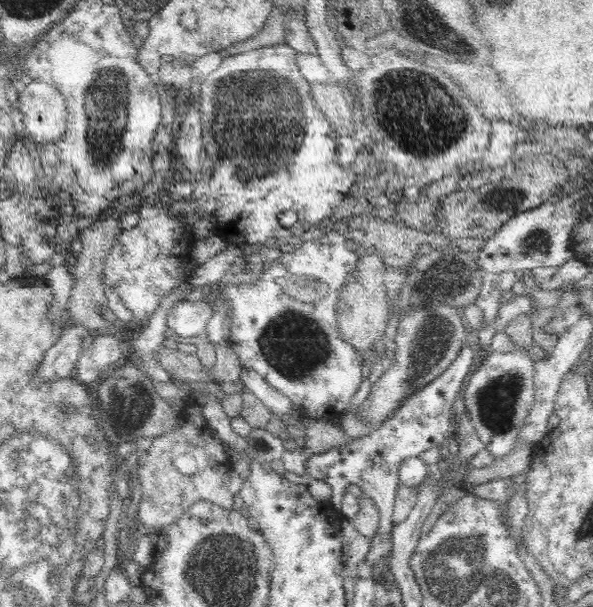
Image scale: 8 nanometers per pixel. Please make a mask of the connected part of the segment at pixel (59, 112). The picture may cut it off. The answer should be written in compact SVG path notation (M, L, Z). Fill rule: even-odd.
M27 80L19 101L25 132L36 146L57 142L66 129L67 104L62 94L51 84Z

